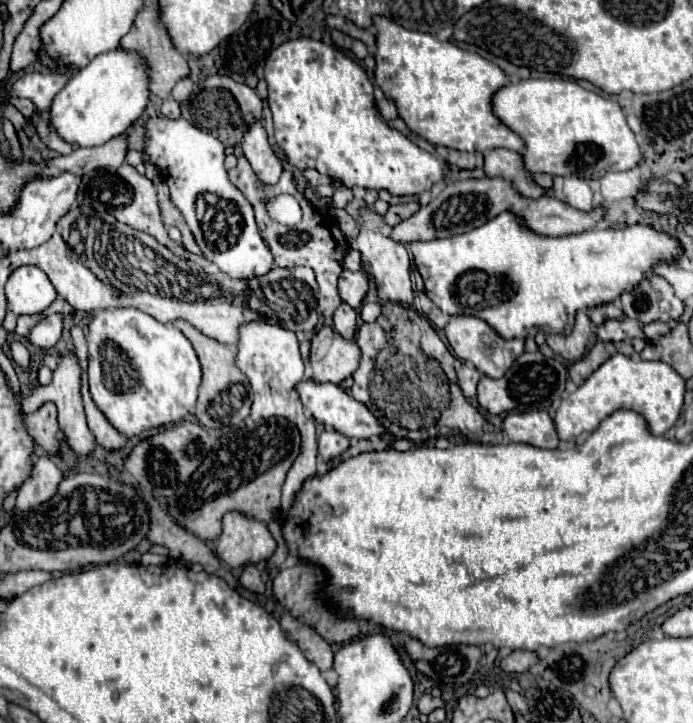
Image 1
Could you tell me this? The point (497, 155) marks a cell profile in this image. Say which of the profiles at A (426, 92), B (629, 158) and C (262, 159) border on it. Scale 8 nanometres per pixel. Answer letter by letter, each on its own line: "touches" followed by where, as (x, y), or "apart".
A: touches (503, 148)
B: touches (523, 165)
C: apart

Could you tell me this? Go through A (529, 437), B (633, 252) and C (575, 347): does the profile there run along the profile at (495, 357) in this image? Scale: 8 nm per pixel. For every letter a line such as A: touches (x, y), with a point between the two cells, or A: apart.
A: apart
B: touches (488, 324)
C: apart

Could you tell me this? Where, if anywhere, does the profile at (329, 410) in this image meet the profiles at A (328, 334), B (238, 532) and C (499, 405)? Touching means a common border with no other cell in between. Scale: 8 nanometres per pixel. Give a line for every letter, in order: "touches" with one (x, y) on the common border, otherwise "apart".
A: touches (325, 382)
B: apart
C: apart

